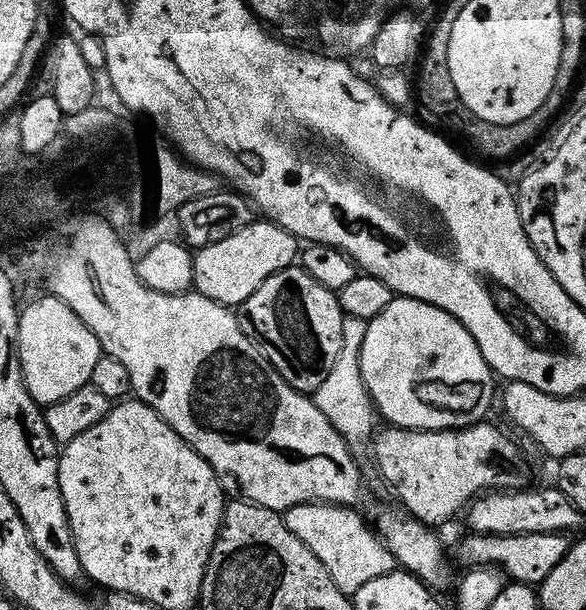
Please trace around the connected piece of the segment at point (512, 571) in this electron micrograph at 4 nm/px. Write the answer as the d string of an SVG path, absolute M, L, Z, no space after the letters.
M467 532L467 537L458 545L458 561L457 564L462 567L497 567L511 582L521 583L531 587L537 587L548 575L548 571L552 571L552 567L556 567L556 563L560 563L560 559L564 559L568 548L568 539L566 533L509 533L507 537L501 537L495 533L475 533Z

